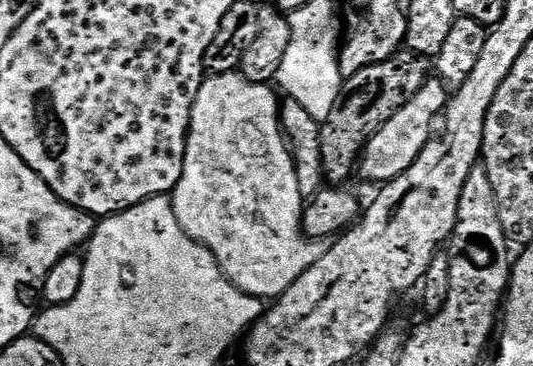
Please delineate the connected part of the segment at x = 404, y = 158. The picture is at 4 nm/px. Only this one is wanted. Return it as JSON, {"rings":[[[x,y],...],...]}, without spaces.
{"rings":[[[429,79],[403,108],[375,131],[360,156],[359,173],[369,181],[377,181],[376,183],[393,181],[399,175],[403,175],[403,171],[407,171],[407,167],[411,167],[411,163],[419,159],[423,147],[434,136],[433,120],[436,117],[438,120],[444,114],[447,104],[445,91],[447,91],[445,81]]]}

